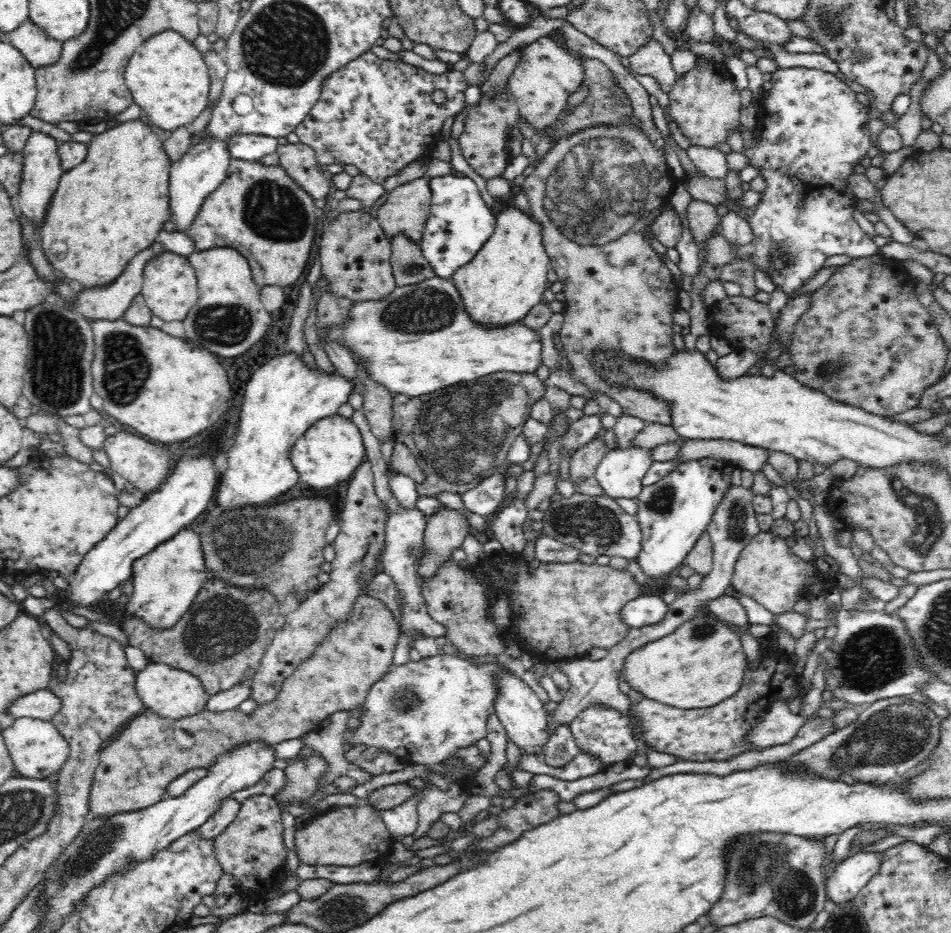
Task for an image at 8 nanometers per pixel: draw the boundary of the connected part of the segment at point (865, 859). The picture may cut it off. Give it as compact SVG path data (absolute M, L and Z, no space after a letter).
M862 851L848 855L825 881L827 900L832 900L834 904L853 900L872 876L879 872L882 859L882 852Z

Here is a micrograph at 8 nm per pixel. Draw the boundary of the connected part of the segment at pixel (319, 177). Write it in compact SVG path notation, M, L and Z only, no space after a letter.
M284 144L277 149L279 165L312 199L325 198L330 182L319 171L316 152L306 144Z

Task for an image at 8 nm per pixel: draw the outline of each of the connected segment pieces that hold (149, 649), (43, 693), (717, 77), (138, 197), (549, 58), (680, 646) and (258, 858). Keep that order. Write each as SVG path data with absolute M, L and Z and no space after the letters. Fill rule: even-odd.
M212 577L198 592L192 607L174 628L153 630L141 618L128 618L121 624L129 645L136 646L150 663L168 664L171 668L191 672L200 679L209 695L227 691L252 678L259 668L272 637L285 624L281 604L267 590L237 588Z
M46 688L13 700L11 707L7 708L7 714L14 719L38 718L42 721L51 721L61 706L60 698Z
M698 57L696 66L679 76L678 82L669 92L671 117L691 146L716 149L718 144L728 143L733 132L741 132L741 109L740 91L736 89L731 76L722 76L706 58Z
M140 119L120 123L100 135L94 135L84 162L77 164L72 171L64 172L60 178L48 210L48 218L42 226L42 248L54 268L58 268L66 278L80 282L84 289L107 285L116 280L132 256L148 248L170 220L168 190L172 163L158 136ZM60 242L64 242L68 248L62 258Z
M549 36L531 42L509 76L506 92L493 97L482 94L478 104L469 108L464 131L458 138L462 156L486 181L503 176L510 159L507 131L518 128L519 118L526 120L537 132L552 127L567 107L568 97L582 85L583 80L584 67L579 55Z
M696 616L693 620L687 621L685 624L682 624L673 634L662 636L658 638L658 640L652 640L652 642L644 644L642 648L636 649L637 650L635 652L632 652L632 655L628 656L628 659L625 661L624 667L622 668L622 670L620 670L620 674L618 674L618 678L621 674L623 674L630 687L634 690L637 690L638 692L641 692L643 694L643 698L652 699L661 702L662 704L673 706L679 709L688 710L711 707L714 706L714 704L718 704L718 702L726 700L728 696L734 696L734 694L736 694L736 692L740 690L740 686L742 684L742 676L744 676L744 670L746 670L747 657L744 653L742 642L740 641L740 637L738 637L737 632L733 627L711 616L702 618Z
M256 794L242 800L237 817L215 838L215 855L224 874L236 878L238 891L244 890L249 900L268 900L268 890L278 881L278 871L286 860L284 826L280 809L272 796Z

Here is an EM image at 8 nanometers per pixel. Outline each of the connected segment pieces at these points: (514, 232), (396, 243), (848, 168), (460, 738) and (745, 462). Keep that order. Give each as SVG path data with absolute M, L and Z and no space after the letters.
M512 202L503 204L496 216L496 228L494 228L488 242L484 244L476 257L468 264L464 264L462 268L458 268L450 278L463 298L464 310L468 316L475 320L476 324L486 328L500 328L500 326L521 322L532 310L532 306L544 301L542 294L549 286L546 278L548 278L550 257L544 249L541 232L540 223L536 222L533 217L528 217Z
M400 232L390 242L389 259L396 286L416 284L435 276L432 265L424 258L421 247L414 240Z
M791 67L791 68L775 68L772 74L772 89L766 91L758 101L759 122L758 126L754 130L755 138L758 144L753 147L746 147L743 153L749 160L749 166L761 168L761 176L768 183L767 188L763 192L760 202L756 204L757 209L753 215L747 216L746 220L749 222L754 239L751 243L756 243L756 251L750 255L750 262L754 262L758 269L762 269L770 273L772 277L772 283L776 285L776 288L782 289L786 296L800 290L813 276L824 267L825 261L831 256L847 255L852 259L858 259L878 254L878 246L874 244L873 240L862 231L862 228L854 220L857 207L853 207L852 204L856 204L858 200L855 195L850 191L850 185L848 185L848 178L854 174L854 167L860 164L862 159L867 157L868 151L871 149L871 133L869 132L869 108L860 103L856 99L856 93L846 85L844 81L838 79L834 73L824 72L820 69L806 69L805 67Z
M438 654L431 658L421 658L419 662L392 665L390 670L368 690L364 704L359 707L365 710L358 718L361 726L356 731L346 730L344 748L348 747L350 750L357 744L366 744L373 748L374 755L386 751L407 764L435 767L454 754L457 748L464 748L487 736L488 715L495 712L497 678L504 671L510 671L508 665L490 662L476 666L468 662L466 656L458 654Z
M686 439L684 444L680 446L676 458L672 458L671 461L679 459L680 463L687 460L698 460L700 458L714 457L716 459L725 459L732 463L735 467L739 467L741 470L751 470L752 472L760 471L762 466L767 463L768 460L768 449L760 448L758 446L750 446L742 444L741 442L734 440L724 439L708 439L708 440L694 440Z

